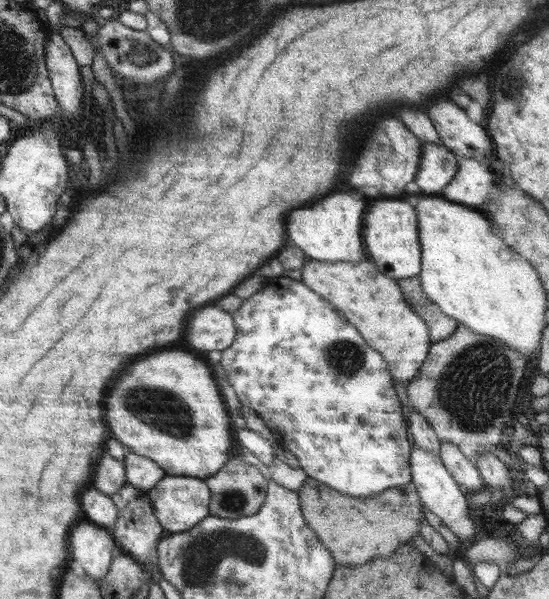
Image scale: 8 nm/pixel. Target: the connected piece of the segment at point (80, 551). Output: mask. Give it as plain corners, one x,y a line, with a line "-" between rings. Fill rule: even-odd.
87,518
72,526
70,533
72,559
84,569
85,575
90,575
97,583
111,570
112,547
116,545
107,528
100,527

